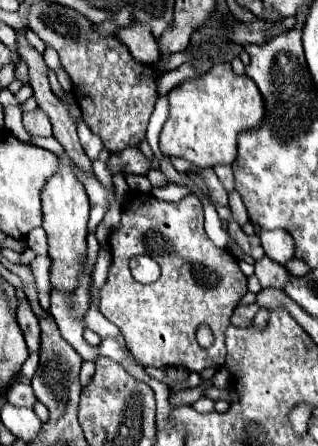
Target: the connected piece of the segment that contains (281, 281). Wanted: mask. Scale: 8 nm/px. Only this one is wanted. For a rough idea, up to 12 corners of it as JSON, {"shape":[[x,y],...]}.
{"shape":[[267,256],[255,262],[263,288],[283,288],[289,280],[285,266]]}

